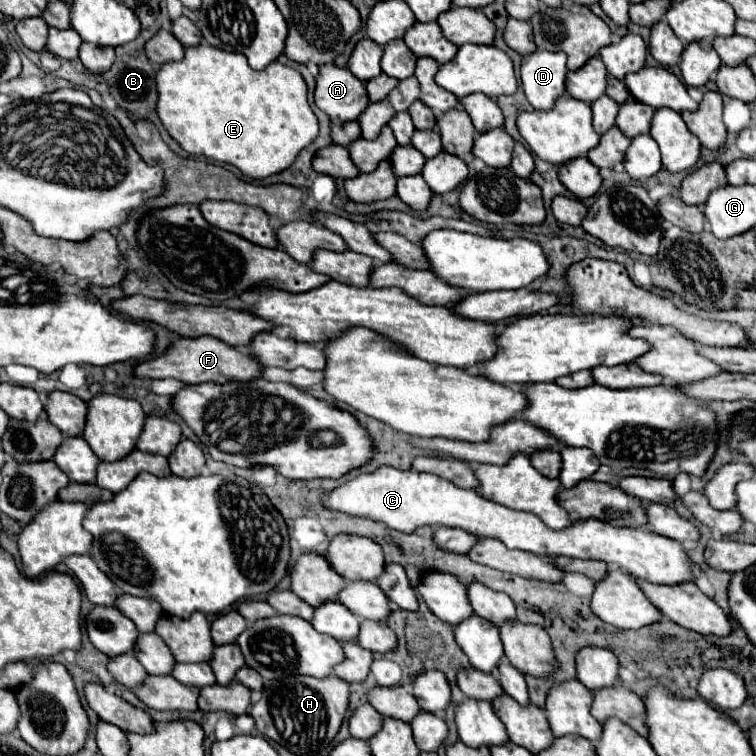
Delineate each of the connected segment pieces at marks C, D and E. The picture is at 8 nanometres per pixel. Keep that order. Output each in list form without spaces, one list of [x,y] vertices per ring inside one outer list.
[[[381,466],[371,474],[359,474],[343,486],[323,492],[321,504],[333,512],[369,518],[387,524],[399,532],[413,532],[417,526],[449,526],[461,528],[477,538],[499,538],[505,546],[533,552],[537,556],[555,554],[569,558],[591,558],[607,564],[617,564],[619,570],[653,584],[679,584],[693,580],[689,558],[683,546],[671,538],[651,534],[649,530],[615,528],[597,518],[575,520],[563,530],[551,530],[535,514],[517,512],[507,506],[495,504],[475,490],[465,490],[435,474],[421,474],[413,470],[397,470]]]
[[[533,52],[521,66],[521,82],[527,100],[535,110],[551,110],[565,94],[567,54],[563,52]]]
[[[209,44],[185,48],[181,62],[167,62],[157,72],[157,114],[165,130],[193,156],[205,156],[221,164],[237,166],[245,176],[267,178],[287,170],[299,152],[307,148],[319,134],[319,122],[309,106],[307,84],[303,76],[281,62],[271,62],[265,70],[255,72],[247,64],[245,54],[223,52]]]

